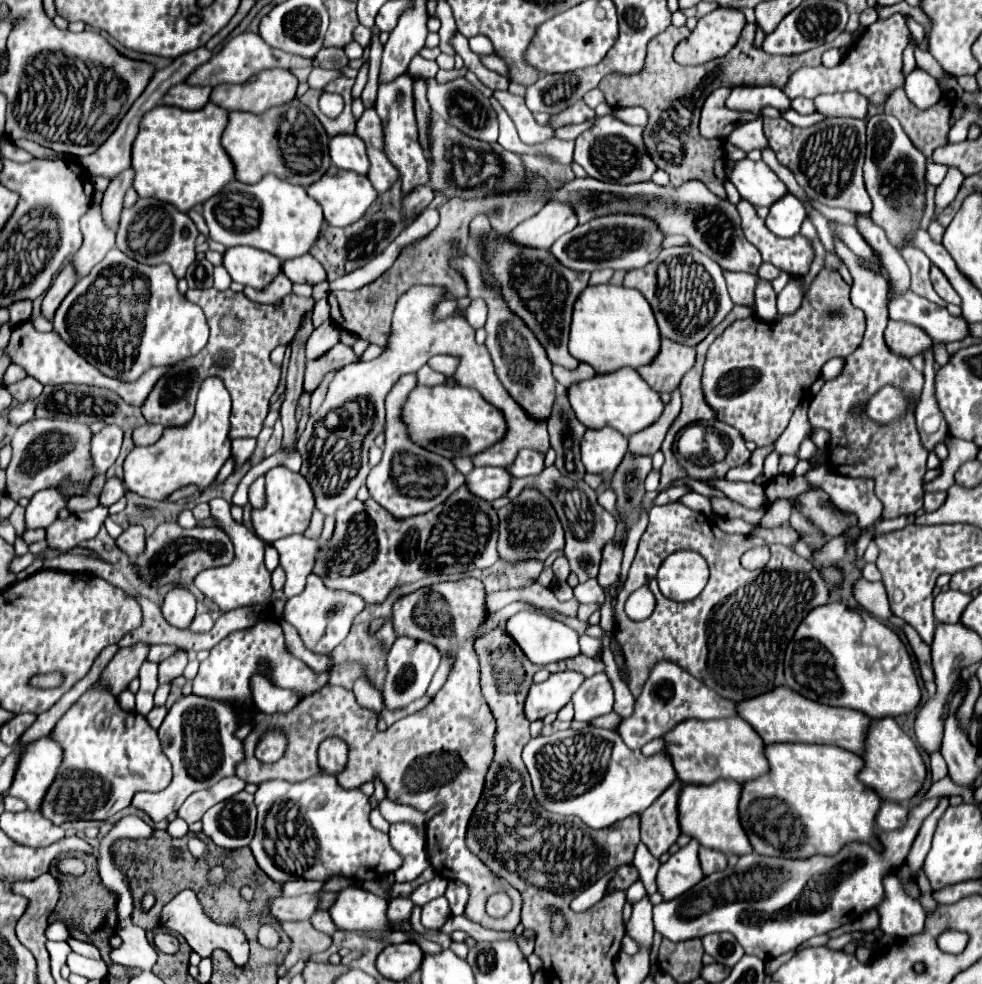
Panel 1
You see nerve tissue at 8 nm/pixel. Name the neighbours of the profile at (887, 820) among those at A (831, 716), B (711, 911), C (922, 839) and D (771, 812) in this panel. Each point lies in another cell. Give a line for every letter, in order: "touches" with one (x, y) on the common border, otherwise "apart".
A: apart
B: touches (898, 827)
C: apart
D: touches (875, 816)

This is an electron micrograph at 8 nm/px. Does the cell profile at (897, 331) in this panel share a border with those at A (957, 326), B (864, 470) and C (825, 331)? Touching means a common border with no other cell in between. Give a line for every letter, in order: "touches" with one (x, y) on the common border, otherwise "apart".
A: touches (913, 326)
B: touches (888, 347)
C: apart

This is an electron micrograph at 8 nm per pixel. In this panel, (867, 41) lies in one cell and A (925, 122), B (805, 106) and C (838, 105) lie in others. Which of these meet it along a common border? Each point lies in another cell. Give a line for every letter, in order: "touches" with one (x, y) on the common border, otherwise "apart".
A: touches (892, 93)
B: touches (803, 97)
C: touches (863, 95)

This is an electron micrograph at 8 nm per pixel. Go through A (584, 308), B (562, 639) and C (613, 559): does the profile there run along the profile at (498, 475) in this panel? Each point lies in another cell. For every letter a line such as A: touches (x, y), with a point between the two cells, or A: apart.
A: apart
B: apart
C: apart

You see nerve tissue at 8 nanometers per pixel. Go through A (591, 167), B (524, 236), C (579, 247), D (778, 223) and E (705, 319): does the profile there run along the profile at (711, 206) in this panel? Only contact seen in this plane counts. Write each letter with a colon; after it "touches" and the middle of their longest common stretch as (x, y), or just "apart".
A: touches (617, 183)
B: touches (570, 204)
C: touches (628, 212)
D: apart
E: touches (707, 256)

